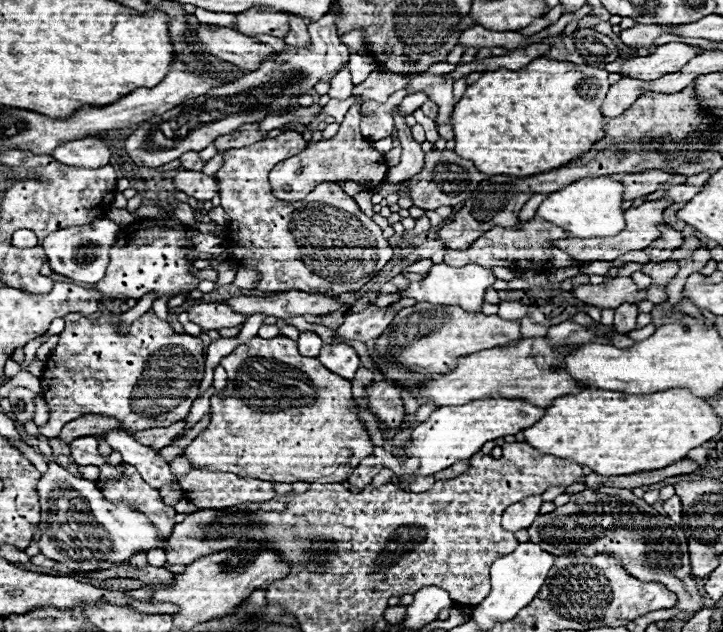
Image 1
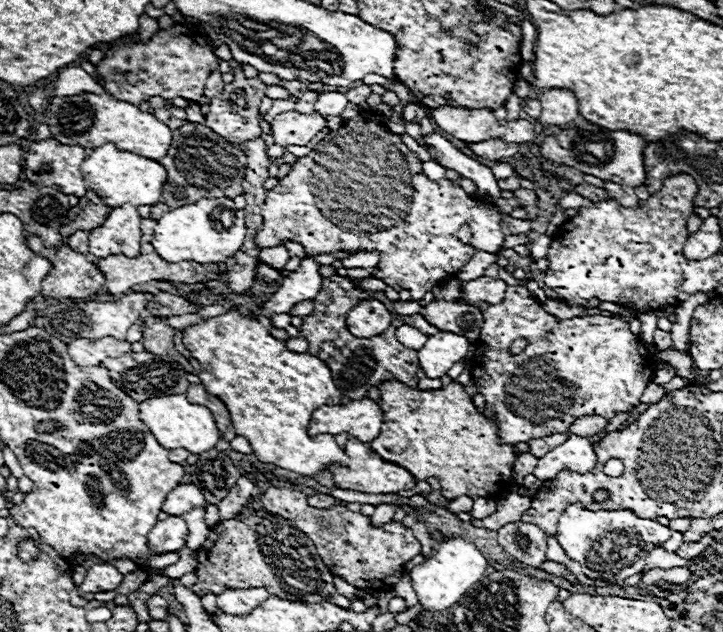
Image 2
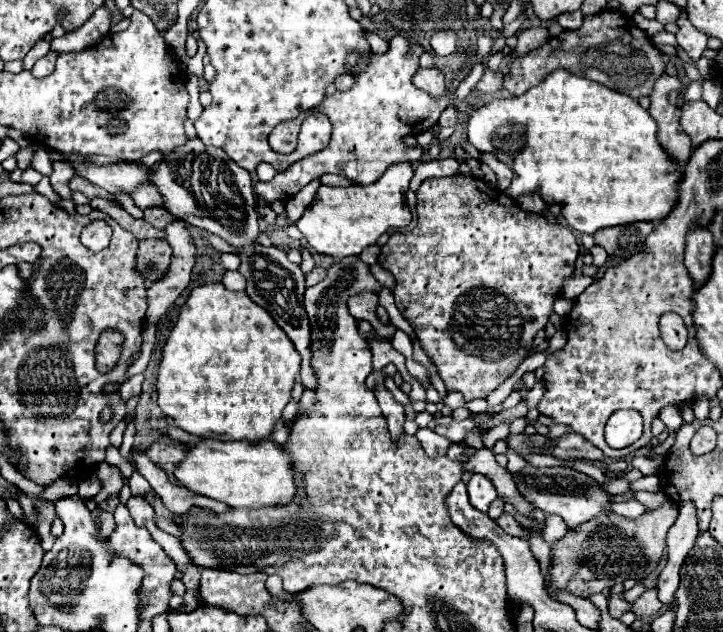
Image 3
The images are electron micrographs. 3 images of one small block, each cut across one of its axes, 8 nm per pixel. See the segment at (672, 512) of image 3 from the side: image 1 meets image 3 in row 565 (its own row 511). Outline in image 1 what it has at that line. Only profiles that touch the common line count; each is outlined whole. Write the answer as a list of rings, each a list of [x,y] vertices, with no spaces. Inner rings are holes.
[[[600,486],[570,496],[570,502],[550,514],[542,514],[528,528],[530,540],[554,556],[584,554],[596,556],[608,552],[622,568],[640,582],[658,582],[680,598],[680,610],[702,610],[698,586],[692,580],[688,560],[688,538],[680,526],[662,516],[654,506],[636,498],[630,490]]]

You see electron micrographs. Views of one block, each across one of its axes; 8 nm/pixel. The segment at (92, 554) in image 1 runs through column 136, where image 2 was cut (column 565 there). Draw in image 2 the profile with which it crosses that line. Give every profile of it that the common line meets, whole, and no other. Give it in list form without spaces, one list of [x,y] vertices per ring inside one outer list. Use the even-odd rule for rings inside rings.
[[[570,506],[564,510],[558,522],[558,542],[564,552],[582,564],[582,570],[590,578],[620,582],[644,570],[644,560],[652,544],[666,542],[672,536],[668,526],[654,520],[638,518],[630,510],[586,510],[582,506]],[[622,530],[622,532],[620,532]],[[634,530],[634,532],[624,532]],[[642,534],[642,540],[640,540]],[[648,542],[648,544],[646,544]]]

